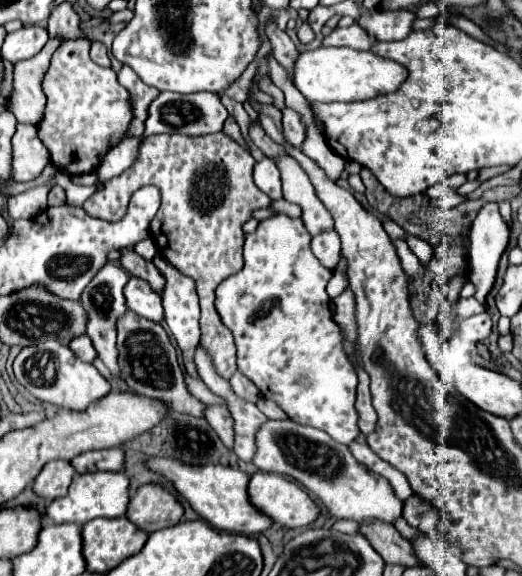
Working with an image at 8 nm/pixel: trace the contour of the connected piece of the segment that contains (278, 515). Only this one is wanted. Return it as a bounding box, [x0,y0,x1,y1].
[248,473,320,529]

